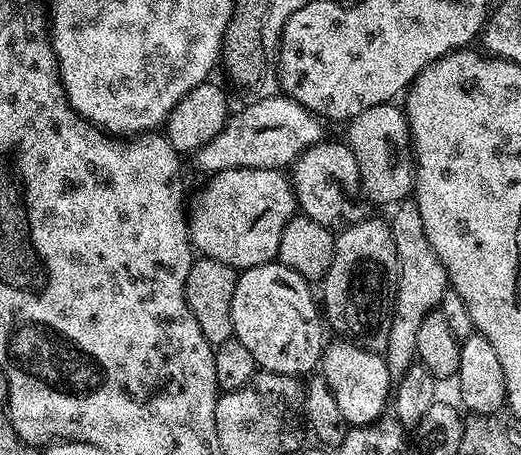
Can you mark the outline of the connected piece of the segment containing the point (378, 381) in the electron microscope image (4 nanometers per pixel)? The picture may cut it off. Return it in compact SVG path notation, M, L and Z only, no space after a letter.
M338 339L335 342L335 345L325 346L320 362L321 376L325 377L332 395L336 395L336 404L340 406L340 412L344 414L347 426L372 425L387 412L392 401L392 378L386 366L385 356L361 349L360 346L344 339Z

